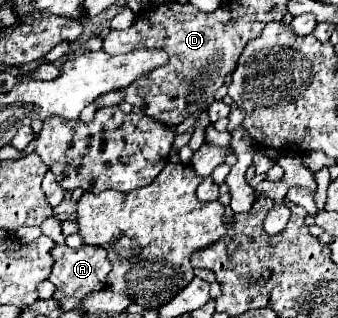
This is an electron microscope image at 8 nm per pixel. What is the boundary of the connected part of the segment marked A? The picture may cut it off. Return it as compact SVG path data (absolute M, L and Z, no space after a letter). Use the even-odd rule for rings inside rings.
M57 244L51 250L51 256L55 260L53 272L49 276L49 280L57 286L53 298L61 300L61 298L83 298L93 290L103 290L105 288L105 276L111 270L111 262L107 260L105 250L101 250L99 246L81 246L81 248L69 248L65 244Z

